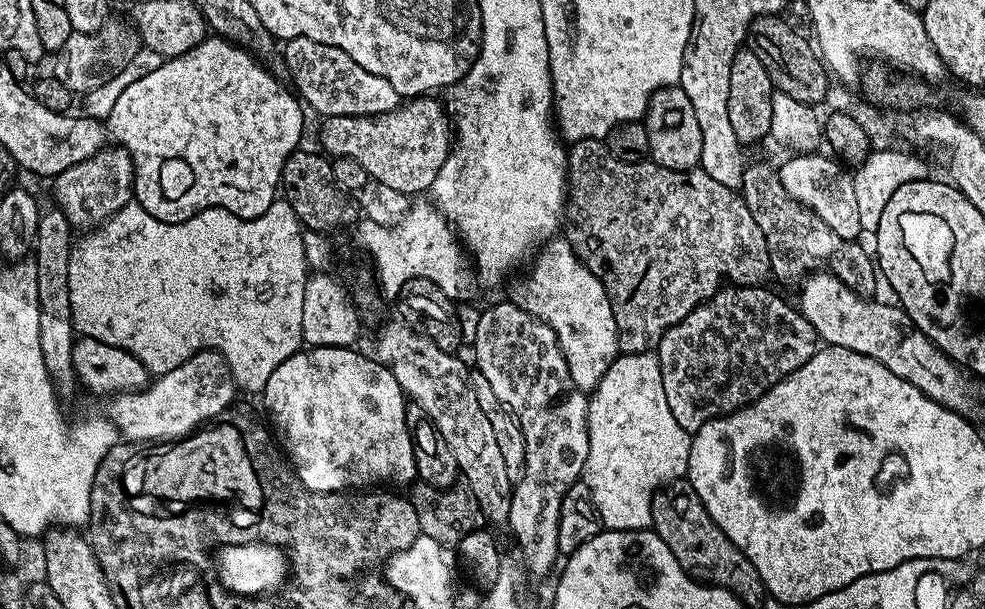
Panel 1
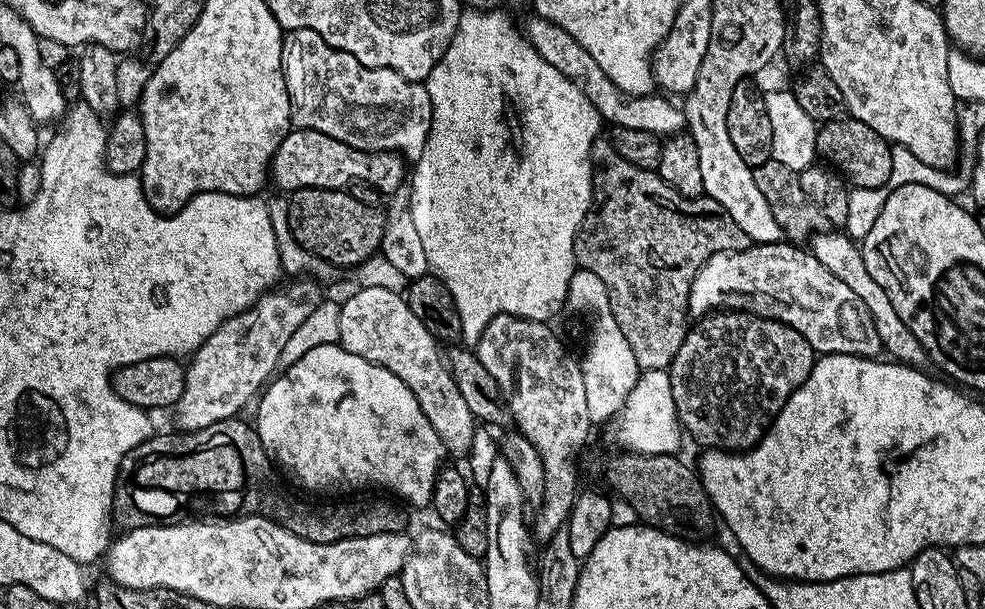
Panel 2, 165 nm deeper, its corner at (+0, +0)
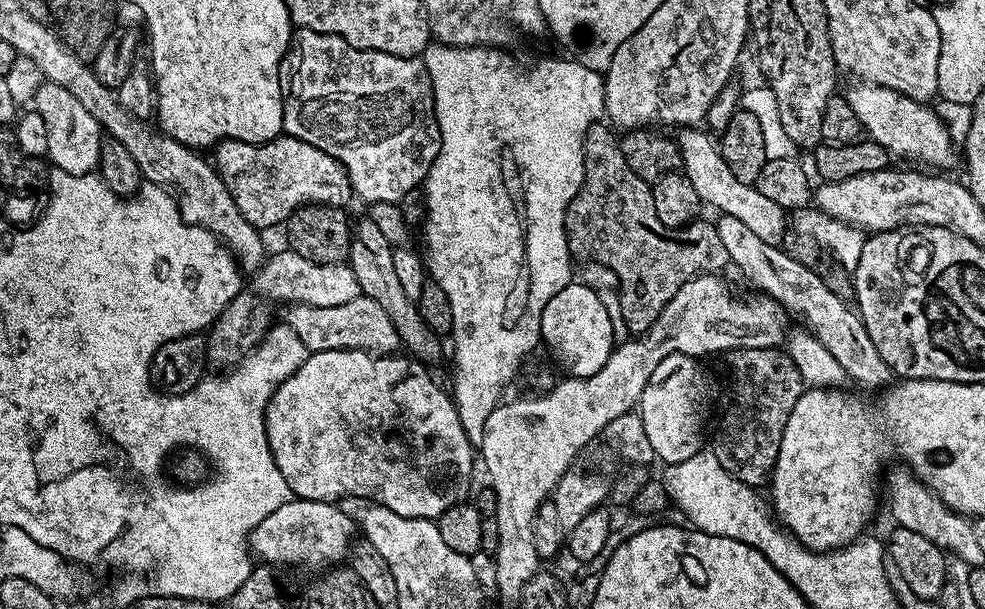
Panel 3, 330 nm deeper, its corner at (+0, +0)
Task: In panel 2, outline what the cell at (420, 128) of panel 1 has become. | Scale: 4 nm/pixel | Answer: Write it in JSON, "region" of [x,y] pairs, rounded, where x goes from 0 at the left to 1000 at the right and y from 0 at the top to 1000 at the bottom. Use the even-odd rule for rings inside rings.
{"region":[[[297,209],[286,227],[282,246],[276,261],[274,278],[274,296],[278,304],[281,302],[283,314],[288,319],[295,319],[304,309],[325,307],[325,309],[344,309],[352,310],[355,299],[369,299],[382,307],[388,319],[402,315],[406,309],[406,300],[412,296],[412,264],[409,256],[401,250],[365,250],[359,240],[351,233],[343,233],[343,227],[335,227],[335,220],[327,220],[323,213],[314,210]]]}

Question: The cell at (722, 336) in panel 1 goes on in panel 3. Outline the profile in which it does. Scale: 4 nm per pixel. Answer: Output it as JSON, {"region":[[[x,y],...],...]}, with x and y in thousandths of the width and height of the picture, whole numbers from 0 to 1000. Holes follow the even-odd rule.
{"region":[[[791,570],[787,571],[752,571],[738,580],[739,604],[743,609],[743,624],[747,631],[755,631],[755,645],[748,654],[735,677],[735,691],[721,729],[721,741],[728,749],[729,759],[750,791],[771,803],[772,795],[781,793],[784,775],[790,759],[790,739],[794,732],[794,713],[798,706],[798,693],[810,660],[810,654],[818,642],[816,622],[804,599],[803,591]]]}

